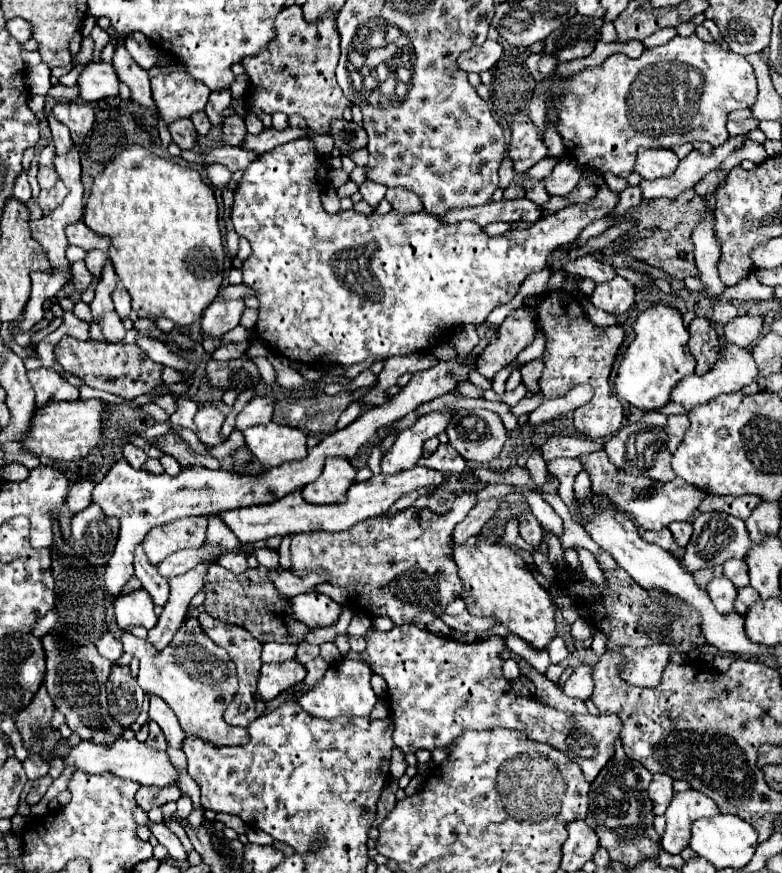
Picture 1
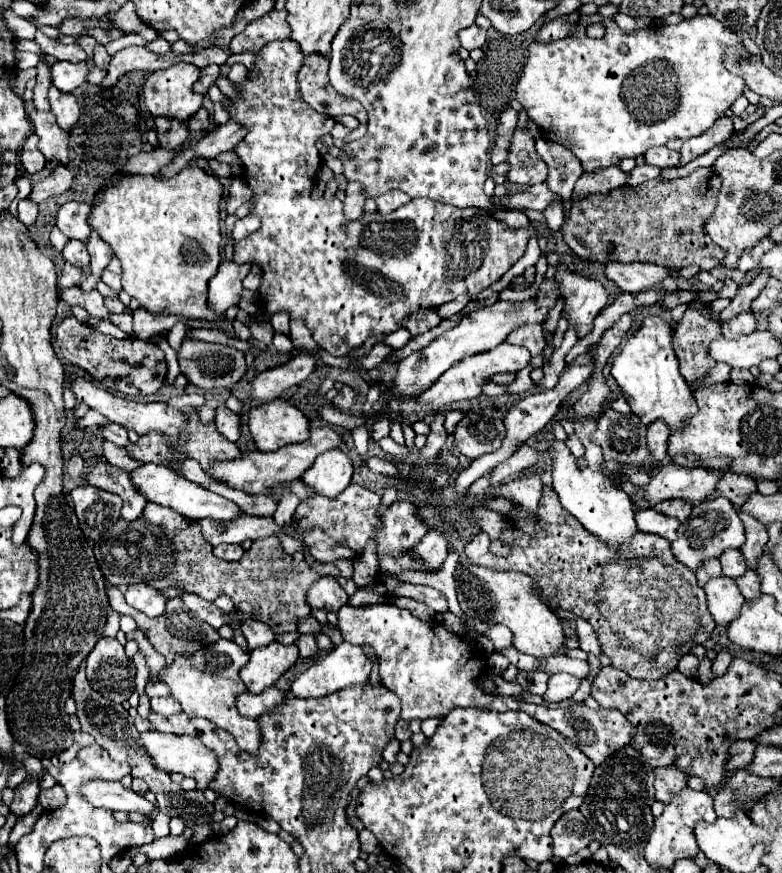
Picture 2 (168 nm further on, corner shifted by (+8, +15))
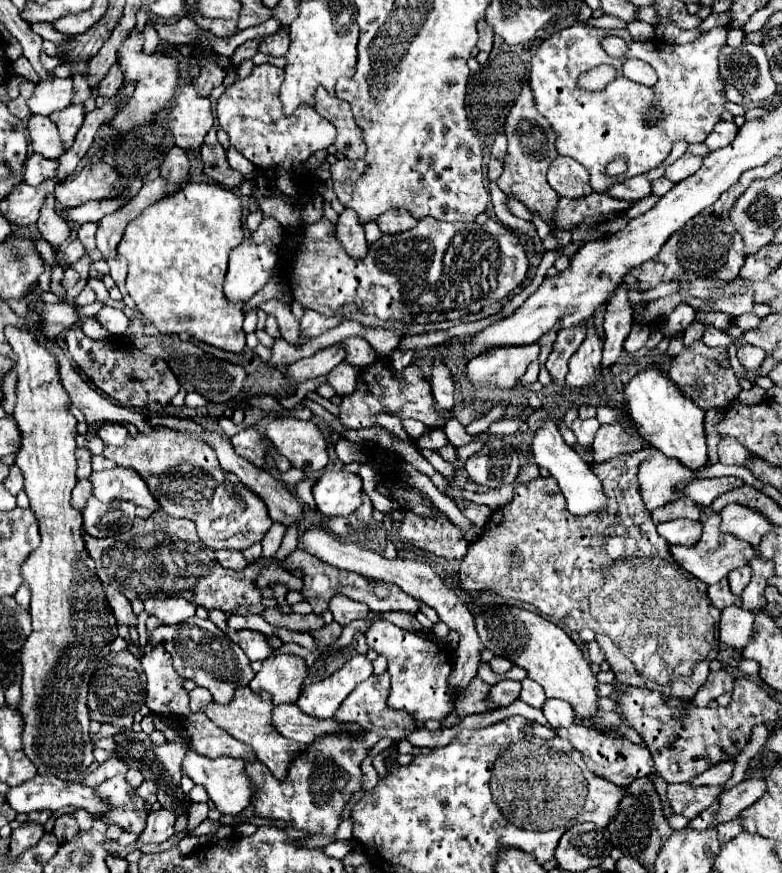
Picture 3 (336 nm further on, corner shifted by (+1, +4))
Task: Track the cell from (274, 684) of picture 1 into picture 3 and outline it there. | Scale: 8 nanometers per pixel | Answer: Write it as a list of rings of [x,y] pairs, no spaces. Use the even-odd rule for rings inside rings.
[[[293,654],[269,656],[263,660],[263,668],[251,680],[253,692],[269,692],[273,696],[273,704],[295,704],[303,680],[307,678],[307,664],[303,658]]]

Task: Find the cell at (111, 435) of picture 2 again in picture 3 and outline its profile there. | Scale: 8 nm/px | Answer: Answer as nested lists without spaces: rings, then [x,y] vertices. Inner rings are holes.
[[[103,424],[97,430],[97,436],[105,442],[105,444],[113,444],[113,446],[123,446],[129,432],[127,428],[123,428],[121,424]]]

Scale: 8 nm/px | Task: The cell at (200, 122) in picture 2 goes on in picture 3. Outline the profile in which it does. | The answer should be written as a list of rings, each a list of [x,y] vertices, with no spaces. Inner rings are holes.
[[[211,130],[211,132],[207,134],[205,144],[203,144],[203,148],[201,148],[201,156],[203,156],[203,164],[205,164],[203,172],[205,172],[213,182],[223,184],[223,186],[229,188],[229,190],[235,190],[239,184],[243,184],[245,178],[241,176],[241,172],[233,170],[233,168],[227,164],[227,160],[225,160],[225,150],[223,150],[223,146],[221,146],[219,140],[217,140],[215,130]]]

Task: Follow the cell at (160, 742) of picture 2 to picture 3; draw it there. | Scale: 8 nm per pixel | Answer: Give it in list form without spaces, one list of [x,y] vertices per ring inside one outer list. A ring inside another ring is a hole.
[[[193,750],[187,752],[185,760],[183,760],[183,774],[187,774],[195,784],[201,784],[205,786],[209,798],[215,802],[217,810],[221,814],[241,814],[249,802],[251,802],[251,780],[249,776],[245,774],[245,762],[243,760],[237,760],[237,758],[217,758],[217,760],[207,760],[205,756],[199,756],[195,754]]]

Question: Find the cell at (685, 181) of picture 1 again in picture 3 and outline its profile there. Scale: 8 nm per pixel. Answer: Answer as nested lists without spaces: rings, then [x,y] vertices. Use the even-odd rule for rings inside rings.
[[[719,122],[715,124],[713,132],[707,136],[705,144],[709,146],[709,150],[717,150],[717,148],[723,148],[727,144],[731,144],[731,140],[735,140],[737,136],[737,126],[735,122]]]

